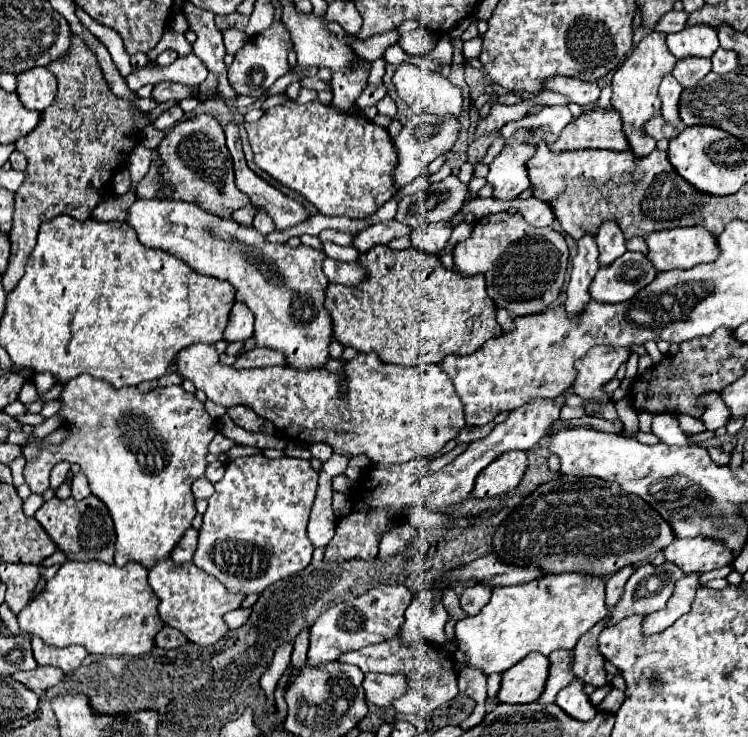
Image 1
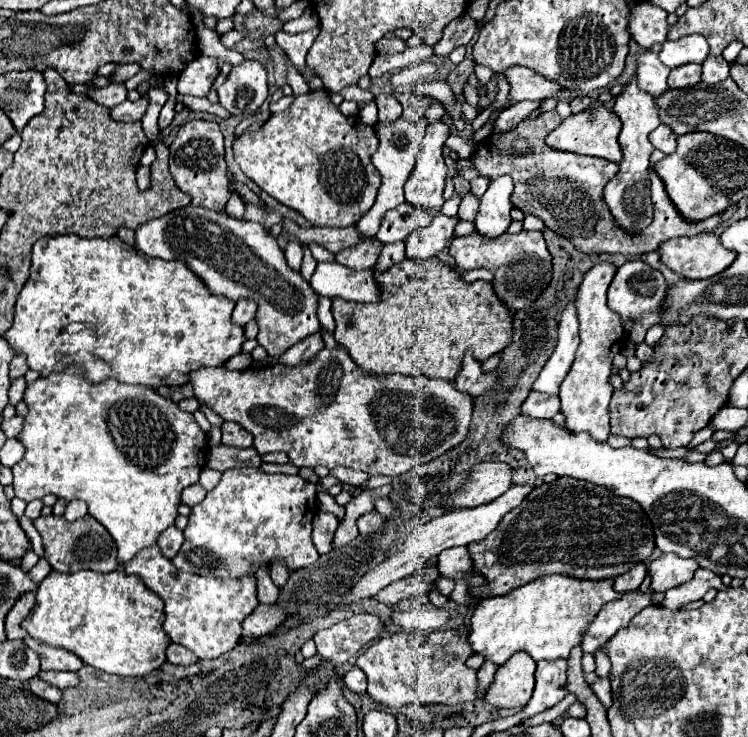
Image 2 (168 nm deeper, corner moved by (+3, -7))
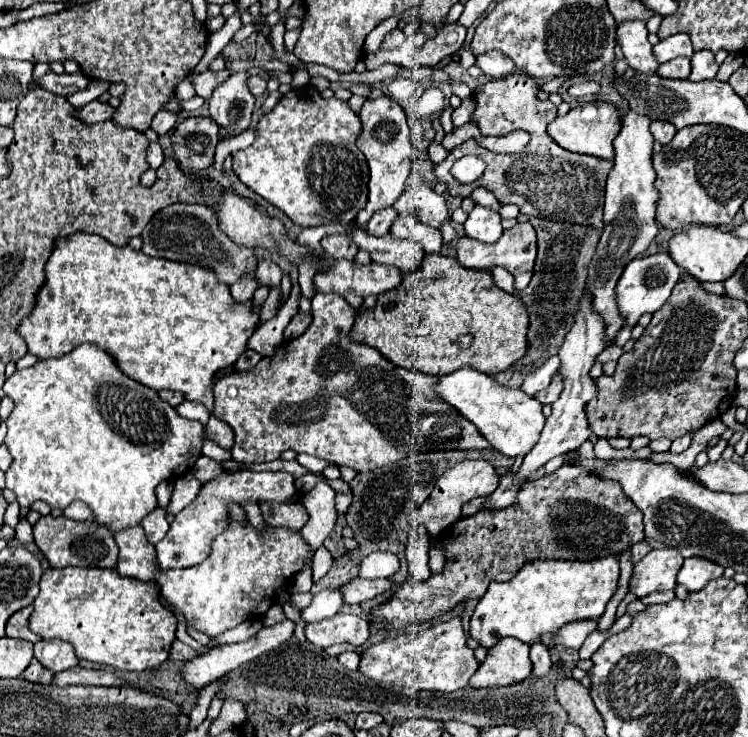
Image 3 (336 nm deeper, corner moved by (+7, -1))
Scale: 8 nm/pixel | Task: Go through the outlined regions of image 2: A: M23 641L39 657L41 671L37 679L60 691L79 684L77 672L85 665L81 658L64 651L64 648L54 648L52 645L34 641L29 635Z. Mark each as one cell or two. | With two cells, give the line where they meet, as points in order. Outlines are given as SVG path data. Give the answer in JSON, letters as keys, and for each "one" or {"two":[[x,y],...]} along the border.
{"A":{"two":[[41,670],[67,670],[76,673]]}}

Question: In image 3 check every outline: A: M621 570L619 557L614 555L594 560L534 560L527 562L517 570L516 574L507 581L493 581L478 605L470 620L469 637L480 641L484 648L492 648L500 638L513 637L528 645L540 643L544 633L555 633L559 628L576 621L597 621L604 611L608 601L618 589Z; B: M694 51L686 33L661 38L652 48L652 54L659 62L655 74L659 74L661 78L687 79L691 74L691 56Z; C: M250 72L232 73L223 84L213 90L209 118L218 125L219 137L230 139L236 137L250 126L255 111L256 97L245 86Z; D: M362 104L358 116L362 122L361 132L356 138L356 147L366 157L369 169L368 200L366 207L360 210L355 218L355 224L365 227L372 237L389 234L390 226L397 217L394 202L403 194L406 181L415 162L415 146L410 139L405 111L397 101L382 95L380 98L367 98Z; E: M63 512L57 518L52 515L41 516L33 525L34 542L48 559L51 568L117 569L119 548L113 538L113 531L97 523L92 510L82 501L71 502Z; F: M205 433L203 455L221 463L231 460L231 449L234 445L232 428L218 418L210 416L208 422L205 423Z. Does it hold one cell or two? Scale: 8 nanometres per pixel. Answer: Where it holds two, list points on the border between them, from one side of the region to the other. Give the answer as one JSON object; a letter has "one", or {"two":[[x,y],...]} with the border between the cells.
{"A":"one","B":{"two":[[690,58],[679,56],[659,63]]},"C":"one","D":{"two":[[392,207],[378,209],[364,224],[365,226]]},"E":{"two":[[63,515],[79,521],[96,522]]},"F":{"two":[[206,436],[225,449],[230,450]]}}

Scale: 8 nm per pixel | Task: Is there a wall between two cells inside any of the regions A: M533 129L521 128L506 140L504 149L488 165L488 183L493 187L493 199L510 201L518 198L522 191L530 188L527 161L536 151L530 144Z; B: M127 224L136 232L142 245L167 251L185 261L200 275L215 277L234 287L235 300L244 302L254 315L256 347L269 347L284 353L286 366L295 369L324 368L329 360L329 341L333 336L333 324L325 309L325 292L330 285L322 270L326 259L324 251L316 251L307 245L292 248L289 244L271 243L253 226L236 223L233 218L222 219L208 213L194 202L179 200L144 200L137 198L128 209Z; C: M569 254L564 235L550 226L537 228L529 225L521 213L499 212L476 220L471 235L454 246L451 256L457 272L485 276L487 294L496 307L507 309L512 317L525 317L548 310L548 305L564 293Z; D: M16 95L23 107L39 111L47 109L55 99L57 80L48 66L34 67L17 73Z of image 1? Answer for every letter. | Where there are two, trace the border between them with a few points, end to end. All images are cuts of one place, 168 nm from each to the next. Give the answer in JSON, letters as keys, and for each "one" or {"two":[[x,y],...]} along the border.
{"A":"one","B":"one","C":"one","D":"one"}

